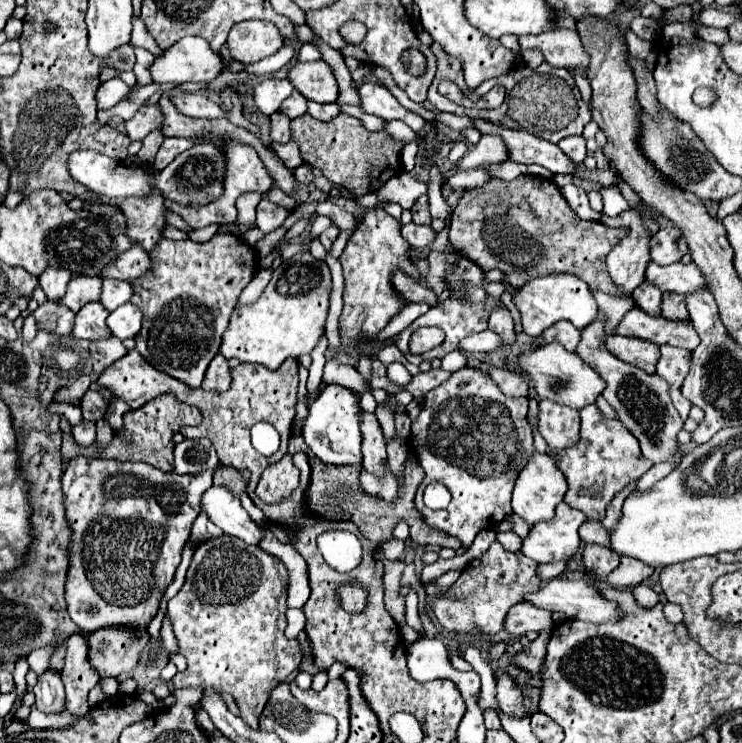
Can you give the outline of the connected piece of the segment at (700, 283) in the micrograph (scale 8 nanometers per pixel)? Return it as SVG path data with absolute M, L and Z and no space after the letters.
M650 261L646 269L646 281L660 287L660 291L678 291L678 293L690 293L700 291L702 287L708 287L706 277L702 277L702 271L694 263L672 263L672 265L658 265Z

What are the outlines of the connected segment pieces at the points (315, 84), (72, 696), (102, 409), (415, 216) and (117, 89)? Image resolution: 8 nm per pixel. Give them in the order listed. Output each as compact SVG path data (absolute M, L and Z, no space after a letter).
M324 61L298 63L290 69L288 79L310 101L316 101L316 103L336 101L336 95L338 95L336 77L334 77L332 67Z
M70 635L66 641L66 657L62 667L62 681L66 687L66 709L78 717L90 719L88 693L98 685L100 675L90 667L88 645L84 635Z
M88 391L82 401L80 401L80 407L84 411L84 419L86 421L94 421L94 417L104 417L106 413L106 399L100 395L100 393L94 393L94 391Z
M422 195L416 203L414 203L414 207L410 209L412 211L412 221L414 223L420 223L420 225L424 225L424 223L430 223L430 211L428 211L428 195Z
M118 77L100 85L96 92L98 111L110 109L124 99L129 87Z

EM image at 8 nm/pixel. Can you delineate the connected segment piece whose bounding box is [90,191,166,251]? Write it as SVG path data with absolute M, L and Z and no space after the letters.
M154 191L148 199L106 199L106 197L92 197L90 201L100 203L112 203L116 205L128 219L126 235L134 241L146 247L146 251L152 251L152 247L158 245L158 241L164 237L166 227L166 207L162 195Z

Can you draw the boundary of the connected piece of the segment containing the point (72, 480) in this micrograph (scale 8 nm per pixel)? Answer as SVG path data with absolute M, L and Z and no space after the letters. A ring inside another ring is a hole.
M74 457L62 477L62 491L64 491L64 507L66 507L66 521L72 533L72 541L70 541L70 571L66 577L66 609L72 617L72 621L84 629L84 631L96 631L100 627L108 627L108 625L130 625L130 627L138 627L138 629L146 629L148 623L152 621L152 617L158 613L158 603L162 593L166 591L166 587L170 585L176 567L180 565L180 555L182 549L190 537L190 529L194 519L200 513L200 497L202 493L212 485L212 475L214 471L202 471L198 475L174 475L174 473L164 473L148 463L134 463L134 461L118 461L118 459L90 459L90 457ZM100 519L108 519L112 523L98 523Z

